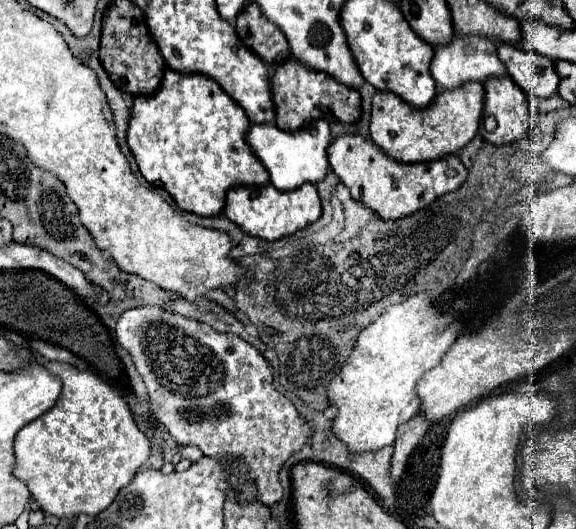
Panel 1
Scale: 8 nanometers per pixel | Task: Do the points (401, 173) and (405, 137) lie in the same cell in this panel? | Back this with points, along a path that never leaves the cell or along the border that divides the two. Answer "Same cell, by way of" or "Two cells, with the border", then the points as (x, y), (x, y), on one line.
Two cells, with the border (369, 137), (386, 154), (403, 163), (429, 162), (430, 160), (443, 158), (448, 154), (458, 153)

